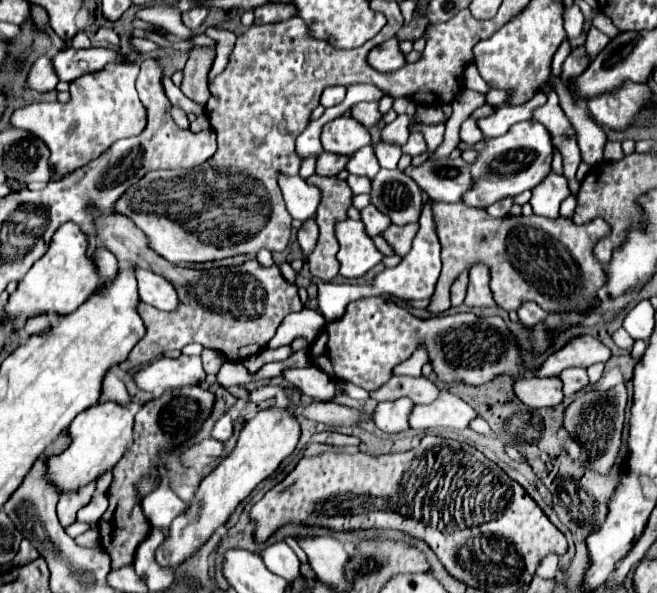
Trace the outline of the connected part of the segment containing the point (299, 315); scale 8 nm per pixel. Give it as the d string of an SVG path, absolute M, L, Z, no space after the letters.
M302 308L300 312L292 312L282 320L282 324L278 326L274 338L268 342L266 348L278 348L284 344L292 344L292 340L298 336L308 338L308 342L312 344L312 340L318 338L318 332L324 328L324 324L326 320L318 310Z

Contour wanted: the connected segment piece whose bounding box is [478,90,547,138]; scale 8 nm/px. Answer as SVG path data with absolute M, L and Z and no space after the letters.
M541 90L538 91L532 99L518 106L518 108L510 108L510 106L500 106L496 110L496 114L488 116L488 118L480 118L478 126L484 132L484 136L500 136L504 134L512 124L520 122L520 120L530 120L533 112L547 101L547 96Z

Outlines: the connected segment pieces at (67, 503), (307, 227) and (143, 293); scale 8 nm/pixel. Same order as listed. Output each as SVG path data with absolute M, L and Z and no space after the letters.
M88 484L76 492L60 496L60 502L57 503L57 514L63 527L76 522L76 512L90 502L92 494L94 494L94 484Z
M308 218L308 220L304 222L304 226L298 230L298 244L300 244L300 248L302 248L304 258L310 256L310 252L312 252L314 246L316 246L316 240L318 240L316 220L314 220L314 218Z
M142 268L136 270L136 278L142 302L152 304L160 310L178 308L178 292L174 292L174 284L170 284L166 278Z

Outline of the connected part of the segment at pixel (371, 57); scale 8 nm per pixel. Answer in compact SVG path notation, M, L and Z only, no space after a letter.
M396 36L386 40L378 48L374 48L368 54L368 62L372 68L376 68L380 72L392 72L392 70L398 70L408 64L406 54L400 50L400 40Z

